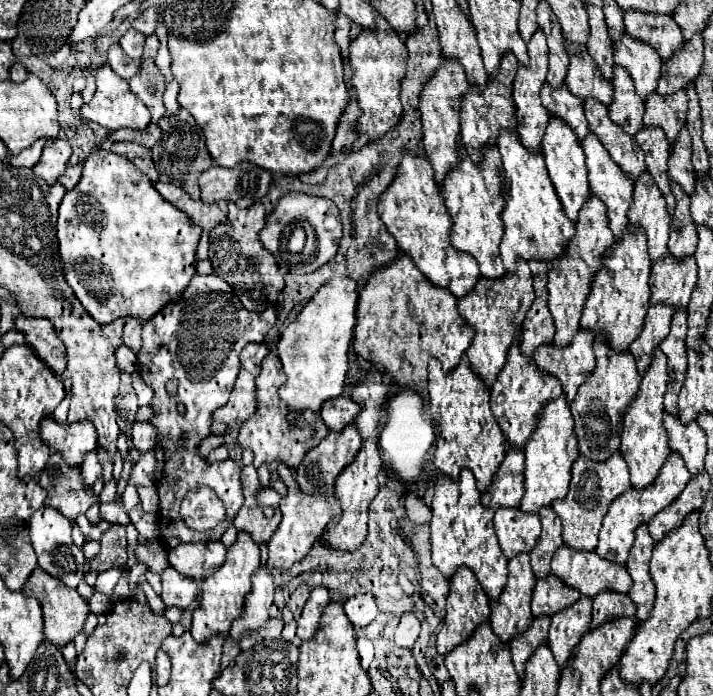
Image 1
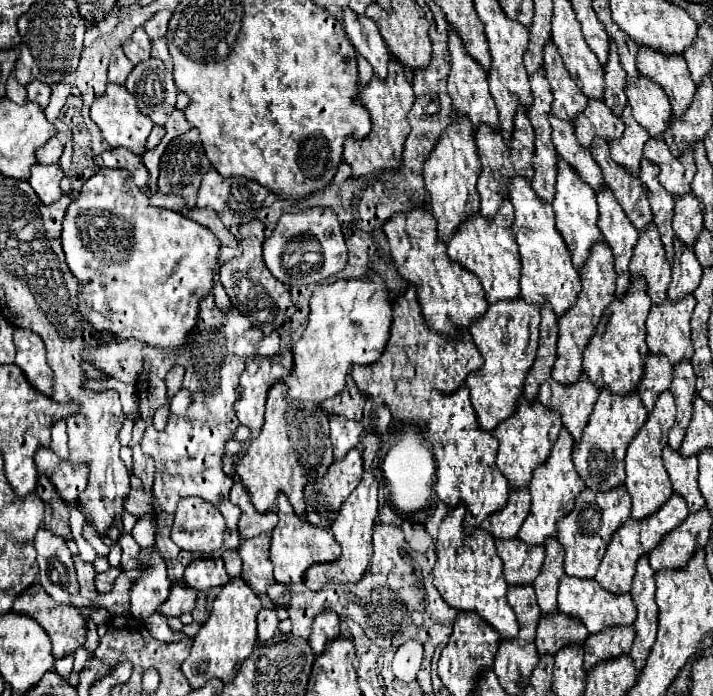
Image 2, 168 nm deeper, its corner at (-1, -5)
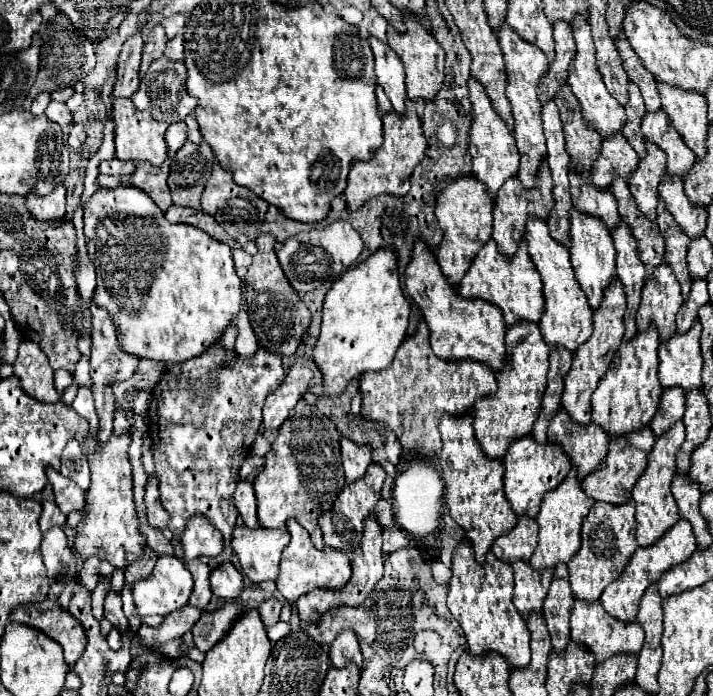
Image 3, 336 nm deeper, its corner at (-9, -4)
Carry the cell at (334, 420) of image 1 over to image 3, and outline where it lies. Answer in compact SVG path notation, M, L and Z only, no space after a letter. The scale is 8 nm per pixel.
M341 437L341 457L343 457L343 469L345 469L345 481L353 483L361 479L371 463L371 449L359 447L347 437Z

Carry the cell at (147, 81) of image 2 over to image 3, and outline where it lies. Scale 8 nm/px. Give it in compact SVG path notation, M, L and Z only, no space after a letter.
M161 57L161 59L157 59L157 61L151 63L151 67L145 73L145 77L141 79L141 85L139 85L137 93L131 99L133 99L133 103L135 103L137 109L147 109L153 115L153 119L157 119L157 121L165 121L165 123L183 121L197 107L197 99L193 99L187 93L185 83L187 83L185 63Z

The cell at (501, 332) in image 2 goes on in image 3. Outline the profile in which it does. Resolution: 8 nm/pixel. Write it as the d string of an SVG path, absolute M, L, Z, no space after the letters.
M517 323L507 329L505 335L509 365L497 373L497 395L493 399L483 399L473 411L473 429L481 445L481 451L489 459L503 461L509 445L525 435L531 435L533 423L537 421L543 393L547 387L549 371L549 347L541 343L541 331L537 323Z

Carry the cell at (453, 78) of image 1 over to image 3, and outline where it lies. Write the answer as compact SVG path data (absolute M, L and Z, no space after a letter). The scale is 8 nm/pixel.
M473 175L455 179L437 197L435 215L439 219L439 225L445 231L445 239L437 251L437 263L453 287L459 287L477 251L481 251L481 247L491 239L491 231L493 231L491 209L493 209L493 203L489 201L489 195L485 195L485 187L481 187L481 183L473 179Z

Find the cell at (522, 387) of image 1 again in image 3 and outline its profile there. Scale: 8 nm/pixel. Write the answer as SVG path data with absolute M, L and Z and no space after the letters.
M527 435L525 439L517 439L517 443L511 443L505 461L505 497L511 505L511 509L515 511L515 515L525 515L535 519L539 515L539 507L541 501L545 497L545 493L553 491L571 471L571 463L569 459L565 459L561 447L553 447L553 443L545 443L539 445L535 439L531 439L531 435Z

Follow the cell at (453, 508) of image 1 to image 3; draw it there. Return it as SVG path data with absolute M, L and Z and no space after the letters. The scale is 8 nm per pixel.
M461 541L453 553L453 577L449 583L447 607L459 621L467 637L467 651L471 655L499 653L505 657L511 669L523 669L531 661L529 653L529 629L527 623L517 615L511 595L513 595L513 569L501 563L495 555L487 555L485 565L477 565L473 549L469 543Z

